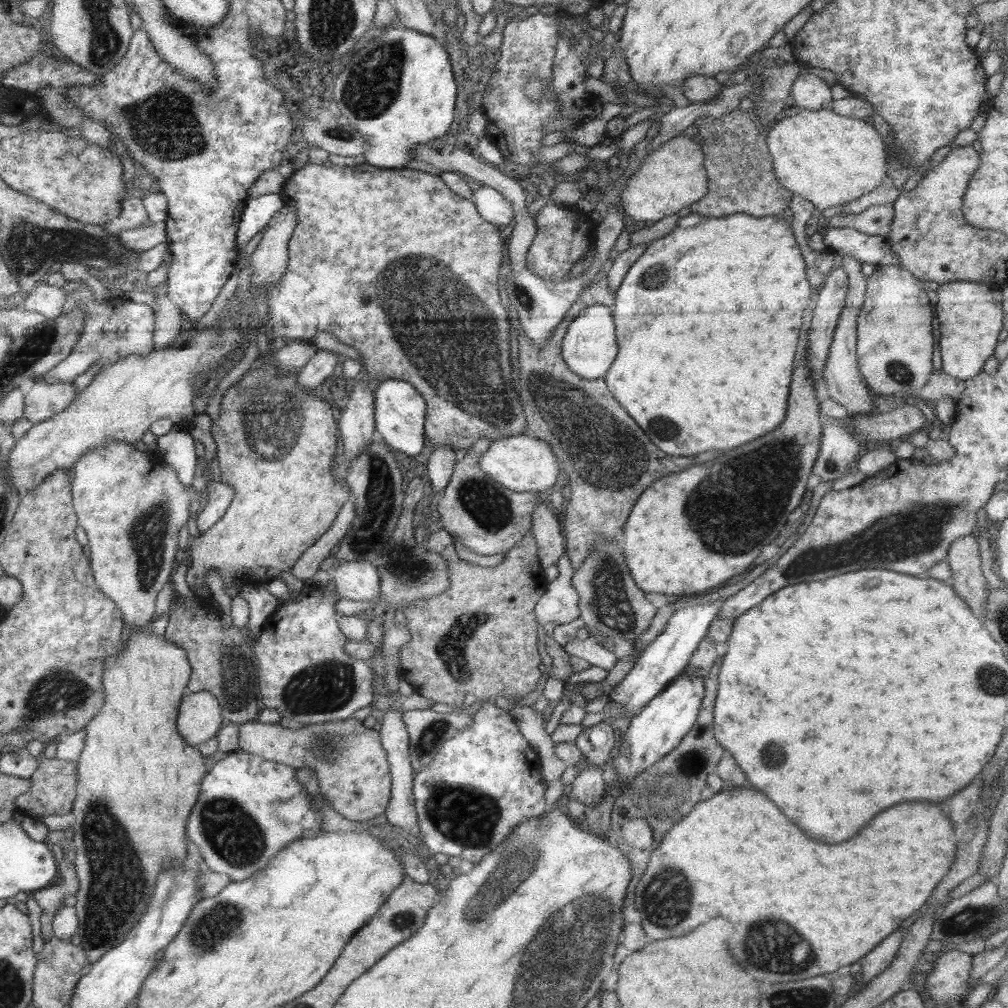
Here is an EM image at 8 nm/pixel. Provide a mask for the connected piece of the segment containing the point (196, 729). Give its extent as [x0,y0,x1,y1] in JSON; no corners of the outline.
[177,692,223,747]

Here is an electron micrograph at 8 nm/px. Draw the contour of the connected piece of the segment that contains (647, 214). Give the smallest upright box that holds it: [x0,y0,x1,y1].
[622,133,708,222]

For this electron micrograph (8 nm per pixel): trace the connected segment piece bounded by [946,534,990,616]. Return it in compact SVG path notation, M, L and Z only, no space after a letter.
M973 534L963 537L951 542L946 555L952 571L952 588L968 602L972 612L980 616L990 585L982 575L977 540Z

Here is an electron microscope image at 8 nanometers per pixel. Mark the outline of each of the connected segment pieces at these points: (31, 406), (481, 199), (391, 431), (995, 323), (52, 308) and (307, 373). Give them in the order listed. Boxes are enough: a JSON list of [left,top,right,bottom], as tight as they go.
[[22,378,79,424],[472,185,513,226],[374,379,426,456],[934,281,1003,381],[22,282,68,319],[297,349,343,391]]

